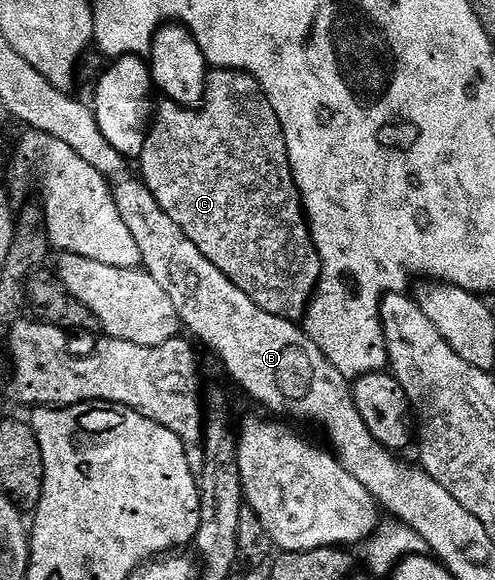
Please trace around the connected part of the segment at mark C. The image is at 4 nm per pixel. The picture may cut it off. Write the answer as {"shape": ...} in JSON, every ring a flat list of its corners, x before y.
{"shape":[[219,68,206,75,205,96,196,110,182,108,173,100,162,99,160,103,161,105,158,108,156,105,152,113,149,131,145,133,143,150,139,157,142,176,140,179,145,188,153,195,155,202,159,202,167,218,171,218,171,222,175,222,175,226,183,230,183,234,199,250,199,254,203,254,203,258,207,258,207,262,211,262,211,266,219,269,238,290,247,294,247,298,251,298,251,302,255,302,259,310,267,310,267,314,275,314,284,320,300,321,315,291,317,278,321,273,321,264,317,260,317,251,313,239,309,237,309,226,303,215,297,188,293,184,293,172,289,169,289,155,283,126,275,110,271,110,271,102,267,102,259,82,255,82,255,78,251,78,246,72,232,72,229,68]]}

